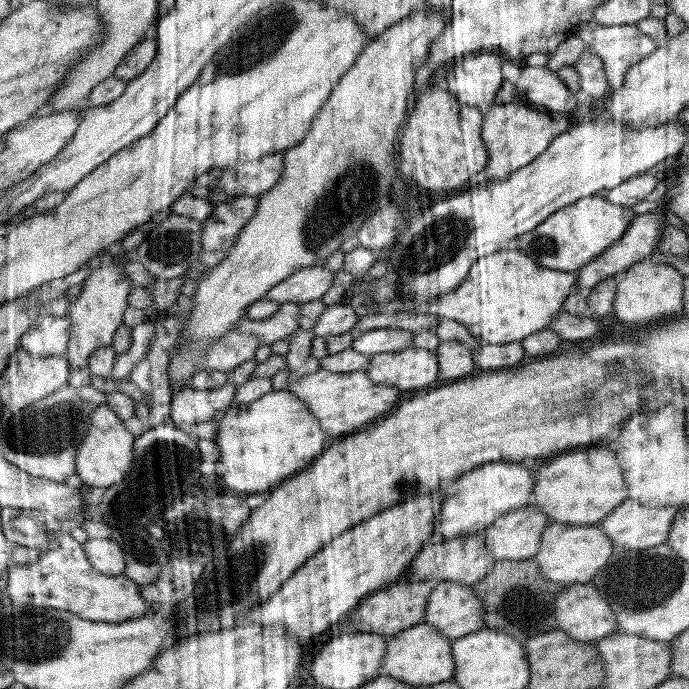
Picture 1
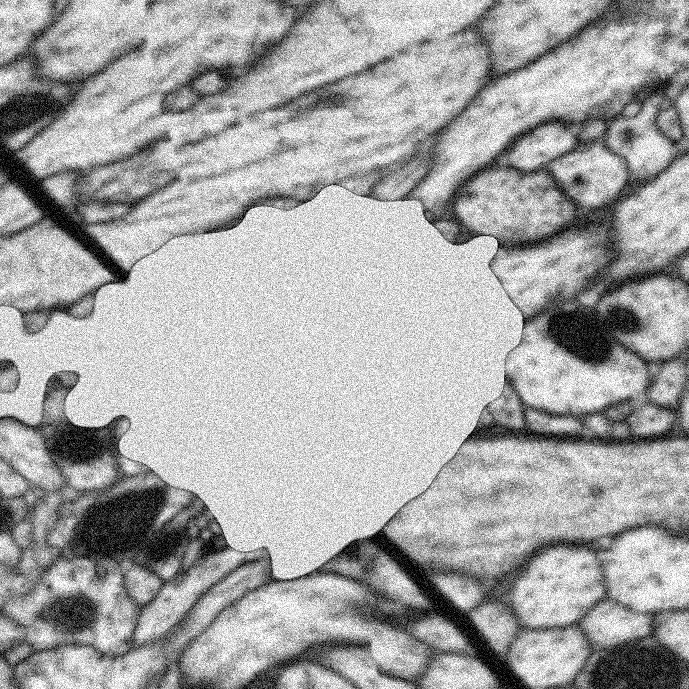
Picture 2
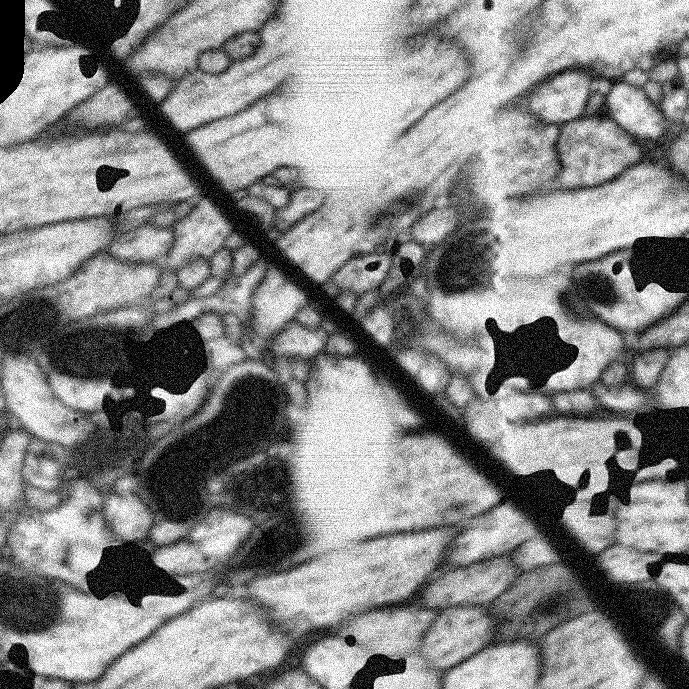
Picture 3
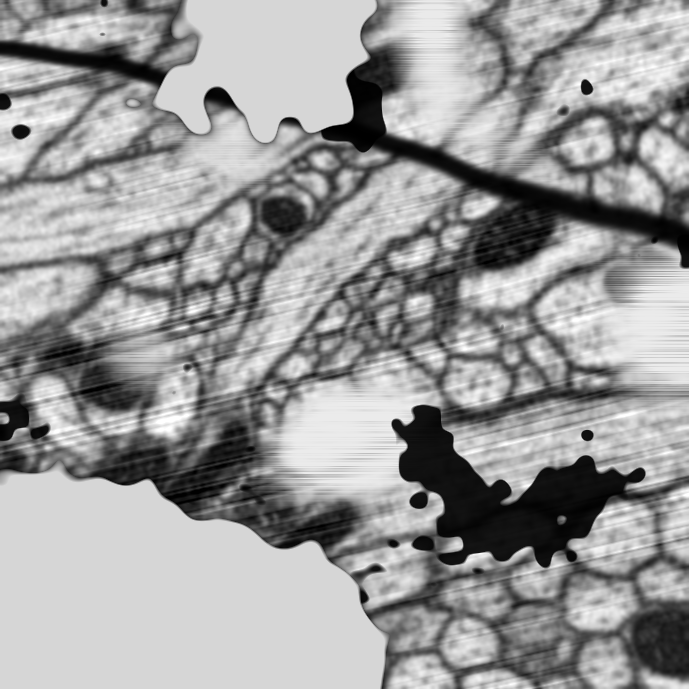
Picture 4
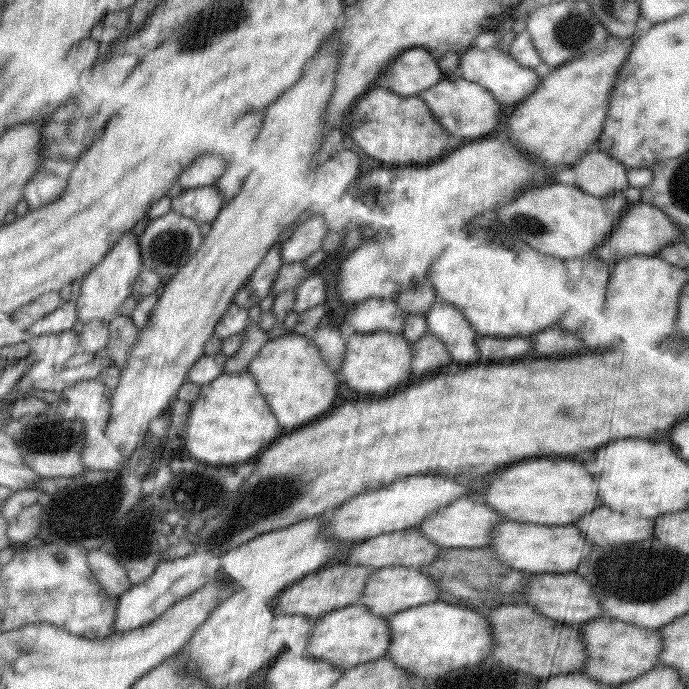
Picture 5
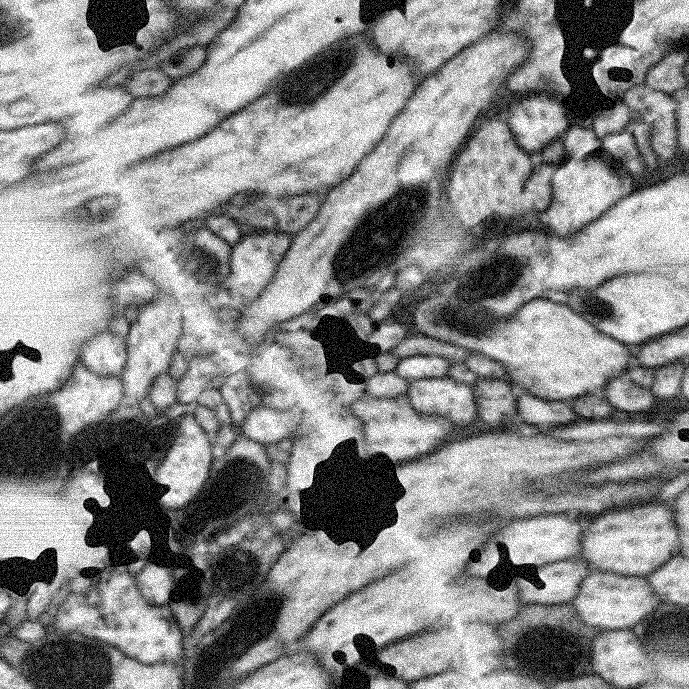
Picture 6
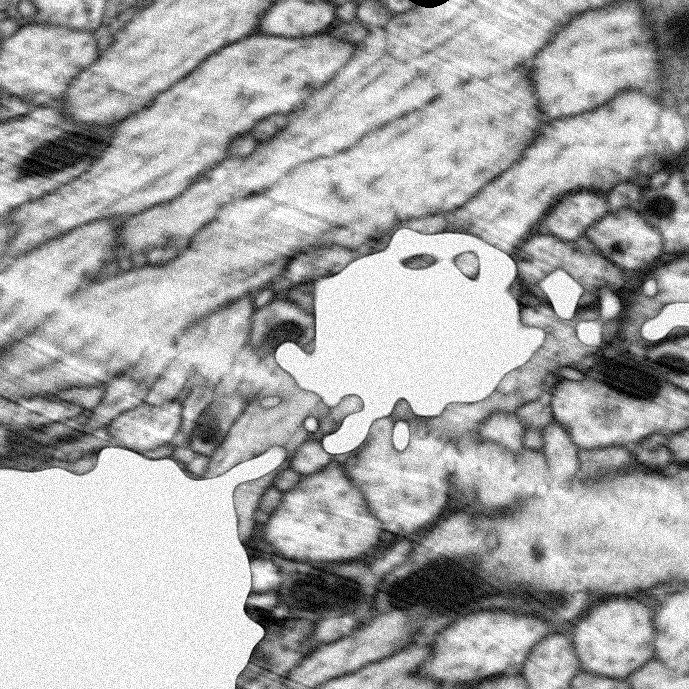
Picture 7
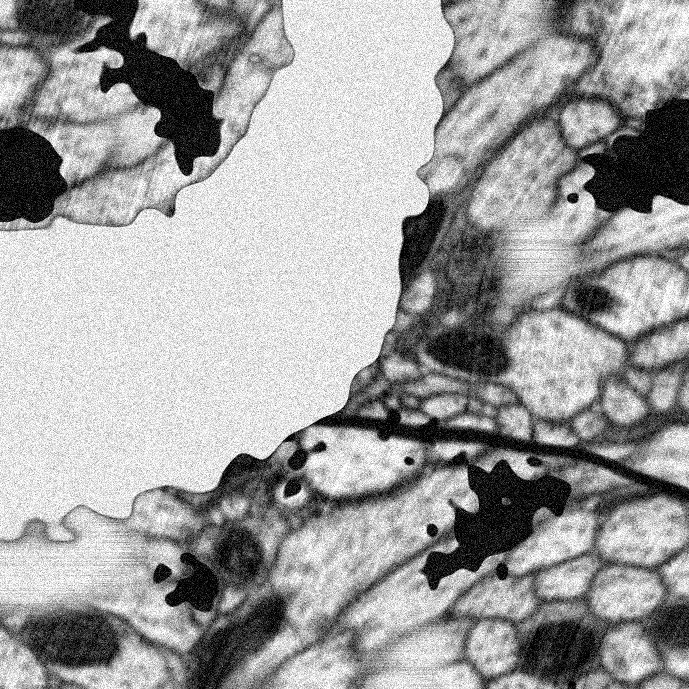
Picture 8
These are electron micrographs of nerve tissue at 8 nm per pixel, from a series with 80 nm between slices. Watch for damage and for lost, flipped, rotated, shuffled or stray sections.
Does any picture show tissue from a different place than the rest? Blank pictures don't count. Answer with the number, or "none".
none

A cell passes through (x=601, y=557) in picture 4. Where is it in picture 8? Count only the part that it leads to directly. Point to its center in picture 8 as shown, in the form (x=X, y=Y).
(x=645, y=531)

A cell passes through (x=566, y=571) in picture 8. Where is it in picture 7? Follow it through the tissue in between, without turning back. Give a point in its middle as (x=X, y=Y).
(x=549, y=669)

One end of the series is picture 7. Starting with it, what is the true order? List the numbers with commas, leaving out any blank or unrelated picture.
7, 2, 5, 4, 3, 1, 6, 8

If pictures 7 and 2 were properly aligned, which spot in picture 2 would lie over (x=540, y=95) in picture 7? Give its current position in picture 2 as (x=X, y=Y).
(x=509, y=43)

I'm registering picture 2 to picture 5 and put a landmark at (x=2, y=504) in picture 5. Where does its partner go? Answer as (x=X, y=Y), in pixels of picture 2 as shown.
(x=44, y=515)

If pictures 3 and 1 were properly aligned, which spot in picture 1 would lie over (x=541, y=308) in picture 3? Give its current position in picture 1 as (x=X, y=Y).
(x=507, y=279)

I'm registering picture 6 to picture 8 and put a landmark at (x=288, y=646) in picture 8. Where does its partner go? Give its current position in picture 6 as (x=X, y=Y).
(x=269, y=652)

